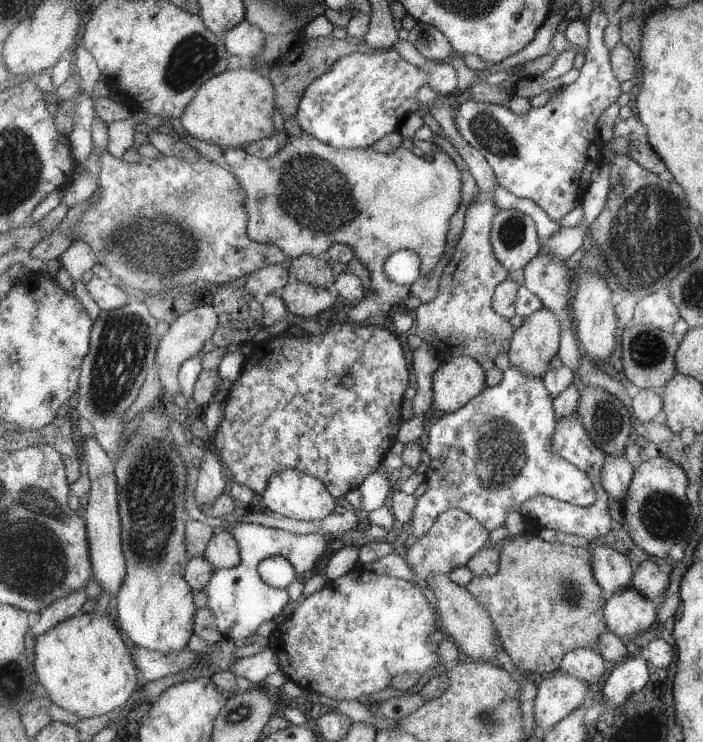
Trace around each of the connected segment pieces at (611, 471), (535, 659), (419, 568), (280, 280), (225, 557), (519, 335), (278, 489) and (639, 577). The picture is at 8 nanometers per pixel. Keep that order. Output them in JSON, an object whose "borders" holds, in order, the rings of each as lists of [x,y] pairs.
{"borders":[[[[608,457],[602,470],[602,485],[617,502],[623,502],[636,470],[625,457]]],[[[523,533],[522,535],[513,535],[505,539],[500,551],[500,569],[499,572],[492,577],[475,577],[466,587],[473,596],[491,613],[492,619],[498,628],[501,636],[501,646],[508,656],[512,659],[515,666],[525,675],[528,674],[551,674],[551,672],[562,671],[562,660],[568,652],[575,649],[596,649],[600,636],[608,630],[606,616],[604,613],[605,605],[608,599],[605,597],[602,585],[595,578],[594,568],[592,565],[592,554],[583,547],[570,547],[559,543],[550,543],[543,540],[538,535]]],[[[450,508],[439,516],[434,527],[408,548],[406,560],[417,577],[427,581],[433,575],[448,575],[465,566],[483,547],[490,546],[489,531],[474,517],[461,509]]],[[[275,264],[250,274],[243,288],[262,299],[273,293],[281,293],[289,282],[291,278],[288,269],[281,264]]],[[[223,529],[209,543],[205,558],[217,569],[232,569],[242,561],[238,540],[230,530]]],[[[544,307],[535,314],[525,316],[525,322],[516,330],[508,357],[511,368],[519,369],[530,377],[543,379],[551,370],[551,362],[555,356],[559,357],[561,348],[561,326],[555,314]]],[[[283,469],[269,479],[267,490],[262,496],[267,511],[279,517],[293,518],[295,520],[323,520],[329,514],[334,514],[337,505],[342,502],[331,494],[327,485],[317,477],[302,473],[297,469]]],[[[651,560],[645,561],[635,572],[630,584],[631,588],[637,589],[651,600],[657,596],[665,596],[663,592],[669,588],[669,582],[671,582],[669,573],[663,572]]]]}

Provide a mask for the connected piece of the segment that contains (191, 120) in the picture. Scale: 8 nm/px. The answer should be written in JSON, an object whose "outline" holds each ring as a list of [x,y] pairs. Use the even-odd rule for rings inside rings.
{"outline":[[[242,65],[203,84],[179,119],[192,138],[224,148],[241,149],[276,133],[275,101],[276,90],[270,78]]]}

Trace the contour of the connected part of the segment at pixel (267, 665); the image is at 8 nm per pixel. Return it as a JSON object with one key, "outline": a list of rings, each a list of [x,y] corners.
{"outline":[[[272,647],[271,649],[267,649],[261,653],[257,653],[250,657],[243,657],[240,658],[230,670],[223,670],[222,671],[231,671],[235,677],[240,677],[249,680],[254,684],[255,687],[263,687],[263,680],[271,674],[271,672],[279,672],[282,668],[280,667],[281,660],[277,657],[276,651]]]}

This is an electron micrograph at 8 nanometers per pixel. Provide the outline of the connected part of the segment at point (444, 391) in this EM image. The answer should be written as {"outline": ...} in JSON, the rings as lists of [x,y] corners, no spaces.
{"outline":[[[467,355],[443,360],[434,376],[431,411],[454,413],[479,396],[487,387],[487,366]]]}

